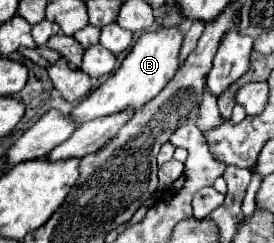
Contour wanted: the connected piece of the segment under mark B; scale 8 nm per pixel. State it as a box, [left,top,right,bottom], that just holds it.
[69,27,183,123]

